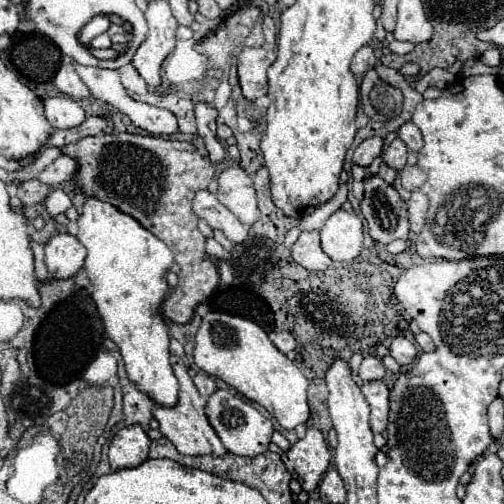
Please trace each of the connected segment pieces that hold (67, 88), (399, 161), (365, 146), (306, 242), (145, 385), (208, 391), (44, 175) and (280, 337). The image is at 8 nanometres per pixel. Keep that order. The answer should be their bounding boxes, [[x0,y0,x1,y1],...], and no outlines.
[[53,62,91,100],[383,138,407,170],[353,136,383,168],[291,232,333,270],[77,196,179,408],[193,372,217,398],[39,154,79,188],[273,332,295,354]]

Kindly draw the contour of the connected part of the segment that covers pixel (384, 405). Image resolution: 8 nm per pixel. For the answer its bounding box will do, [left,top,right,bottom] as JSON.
[361,380,389,434]

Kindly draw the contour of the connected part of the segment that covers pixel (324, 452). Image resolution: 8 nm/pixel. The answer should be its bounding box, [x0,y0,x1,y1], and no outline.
[281,428,331,492]

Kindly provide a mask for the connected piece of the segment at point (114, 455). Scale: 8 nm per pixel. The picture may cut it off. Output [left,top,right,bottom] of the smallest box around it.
[109,424,149,470]

